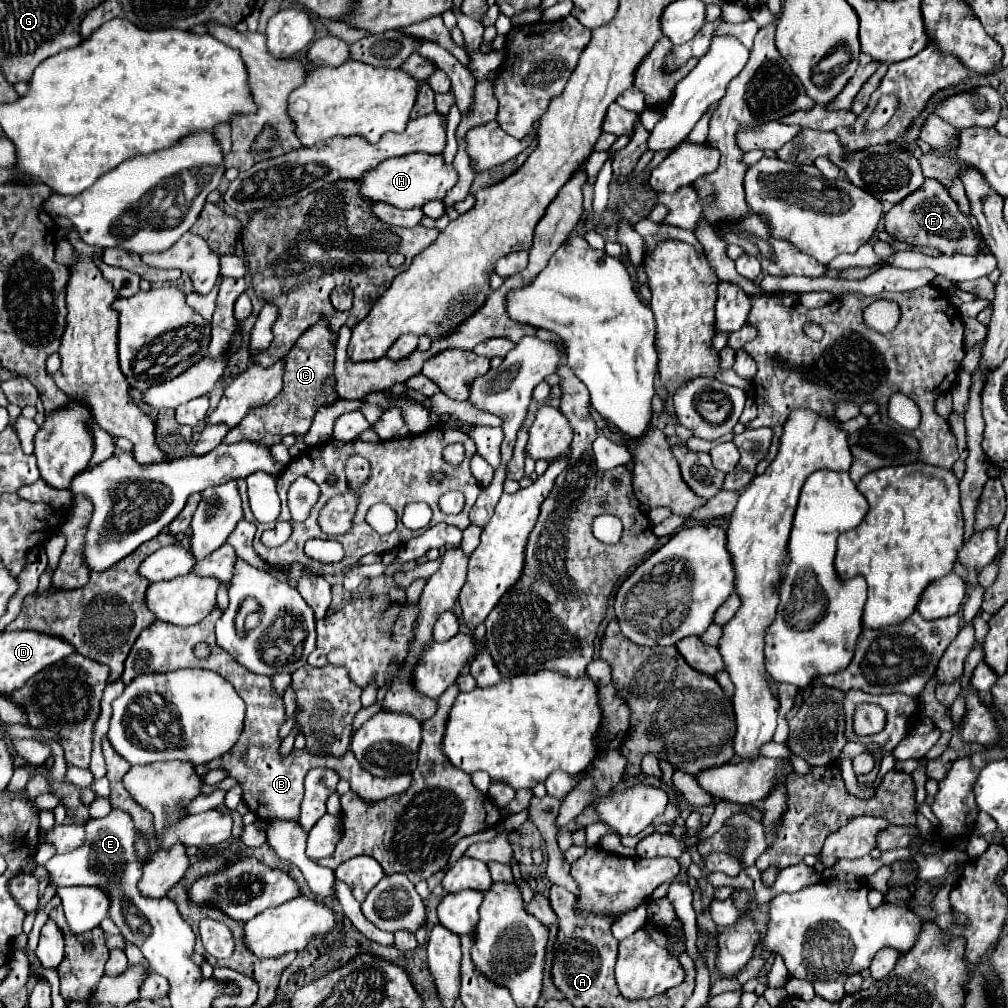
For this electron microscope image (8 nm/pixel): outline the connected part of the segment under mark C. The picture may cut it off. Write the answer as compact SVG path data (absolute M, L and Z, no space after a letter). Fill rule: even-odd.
M321 318L315 326L303 332L295 342L295 346L289 350L289 354L281 360L285 366L283 390L269 404L251 410L241 420L239 426L227 432L223 442L233 444L233 442L251 440L271 447L273 444L279 444L281 438L287 434L305 436L317 410L321 406L329 406L339 400L335 394L335 376L333 376L335 344L337 344L337 334L331 334L329 322L325 318Z

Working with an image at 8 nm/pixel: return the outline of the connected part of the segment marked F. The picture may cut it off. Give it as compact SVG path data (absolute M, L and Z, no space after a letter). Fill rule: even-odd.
M931 178L887 212L885 230L901 242L921 248L933 246L943 254L979 254L983 250L983 240L975 234L969 218L959 210L959 204L949 196L945 186Z

